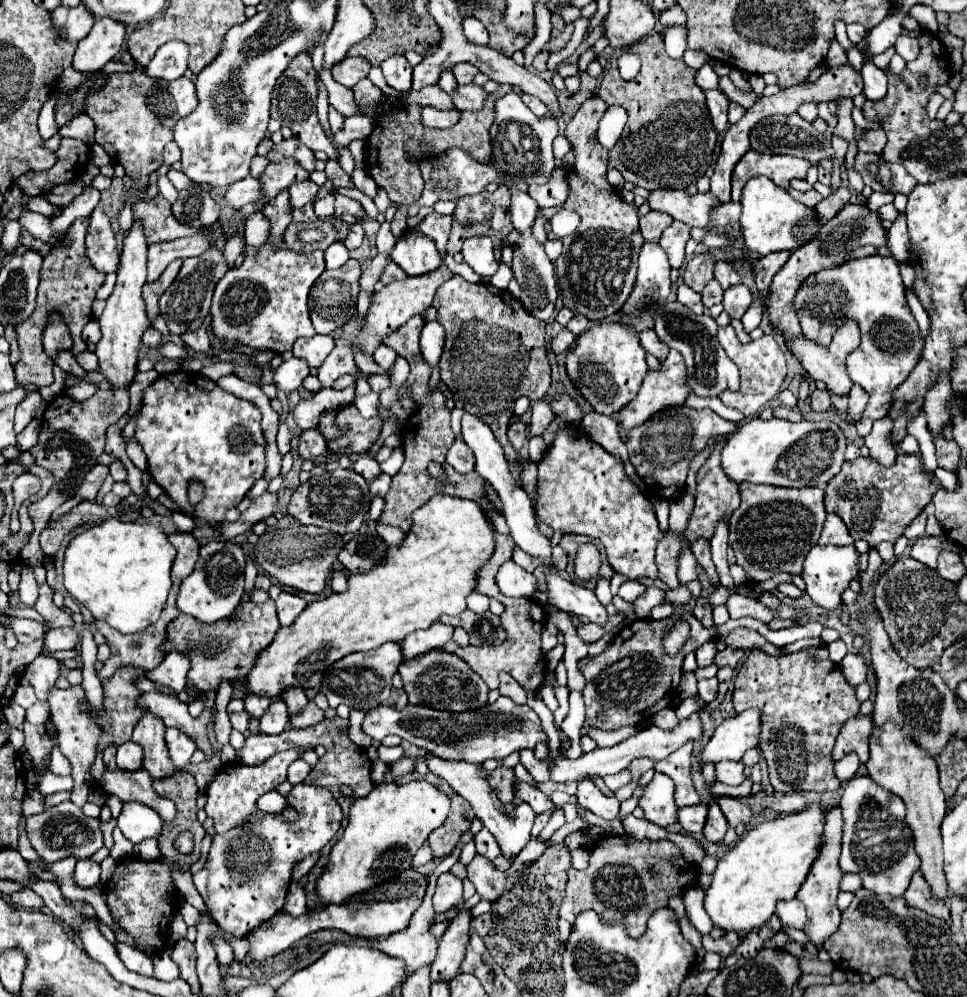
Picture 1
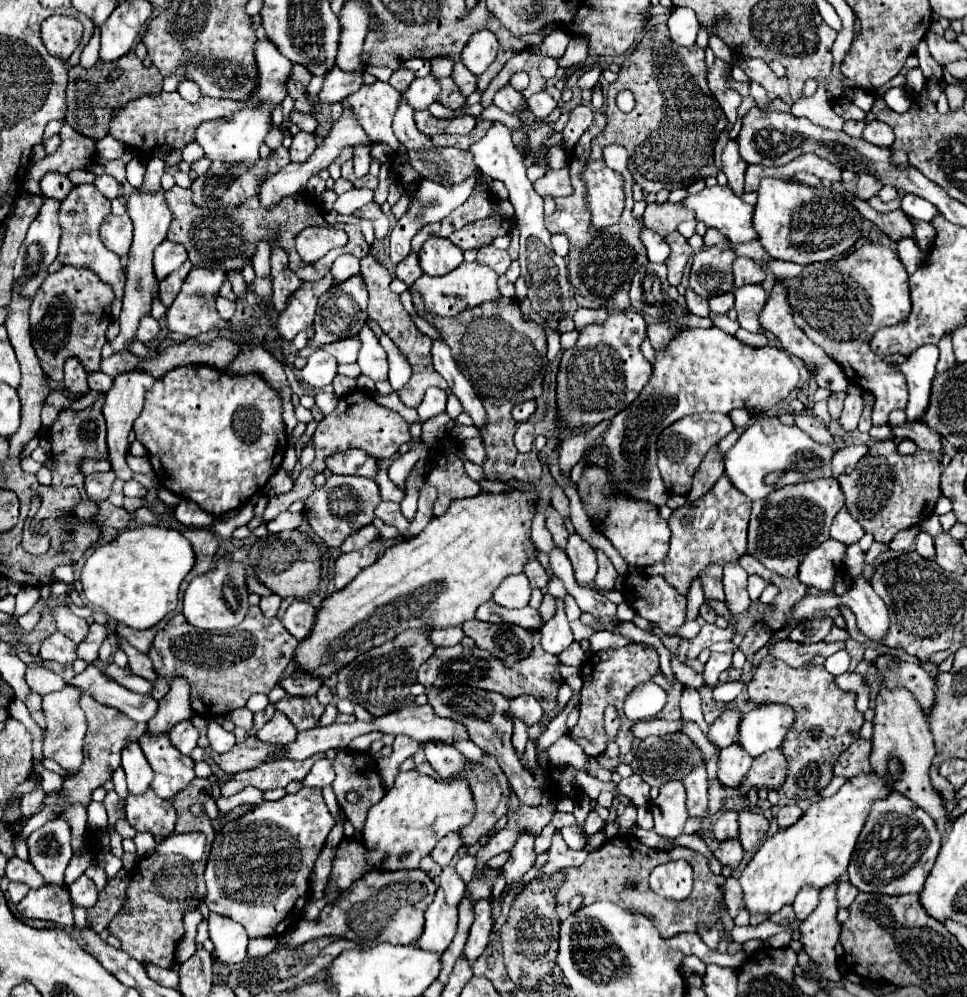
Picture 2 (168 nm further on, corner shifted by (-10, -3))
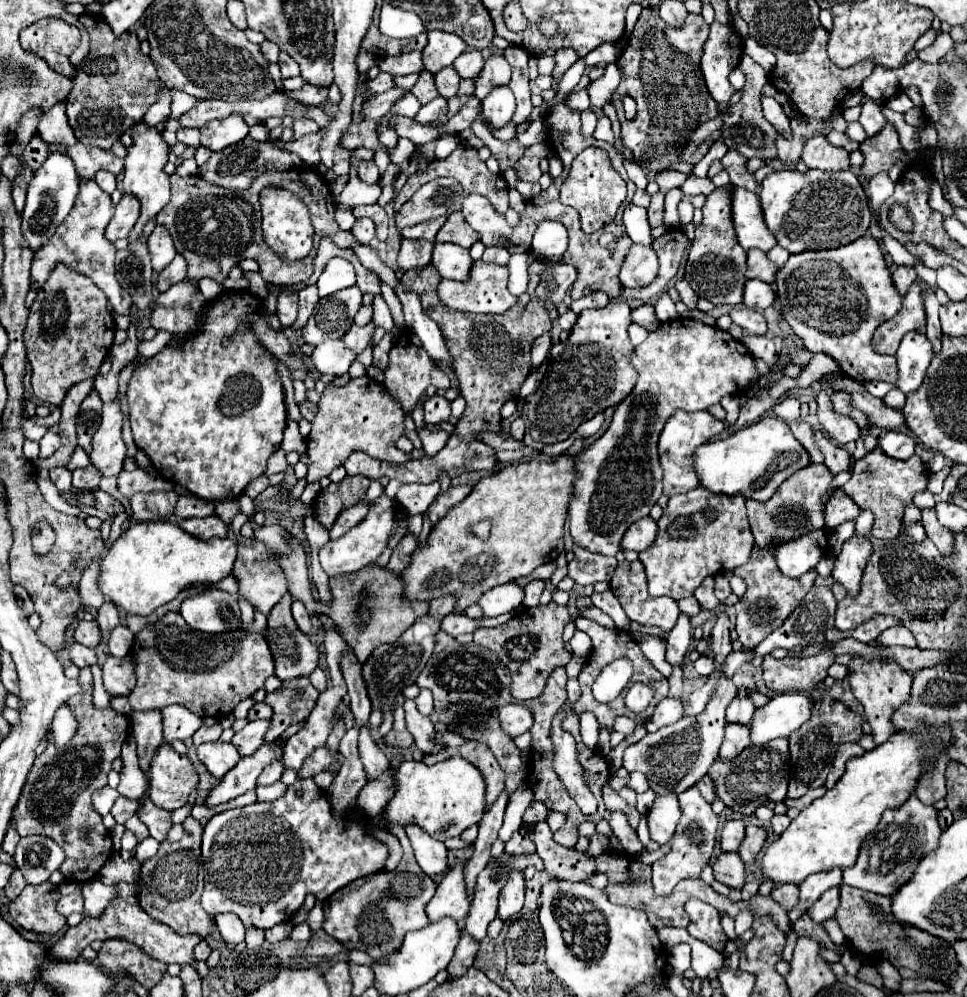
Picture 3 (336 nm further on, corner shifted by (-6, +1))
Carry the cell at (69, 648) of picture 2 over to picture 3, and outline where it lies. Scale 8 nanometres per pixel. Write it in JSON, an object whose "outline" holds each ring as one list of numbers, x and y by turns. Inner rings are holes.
{"outline":[[74,641,70,645,70,661,74,665,78,665,78,667,92,665,92,663,96,663,96,653,92,649,88,649,88,647,84,647,84,645,80,645,80,643]]}

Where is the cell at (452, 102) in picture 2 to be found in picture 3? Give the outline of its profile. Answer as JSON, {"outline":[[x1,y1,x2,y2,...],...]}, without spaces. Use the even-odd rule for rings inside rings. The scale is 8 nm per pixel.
{"outline":[[422,71,418,83,412,87,412,93,414,93,416,99,420,99,420,103,430,103,432,99,436,99,438,89,436,89,436,83,434,83,434,75,428,73,428,71]]}

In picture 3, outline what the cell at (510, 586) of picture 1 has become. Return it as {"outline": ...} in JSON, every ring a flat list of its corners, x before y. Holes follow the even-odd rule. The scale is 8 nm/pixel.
{"outline":[[508,581,504,585,492,587,482,595,478,605,482,607,486,617,496,617,502,613,516,611,524,601,524,591,516,581]]}

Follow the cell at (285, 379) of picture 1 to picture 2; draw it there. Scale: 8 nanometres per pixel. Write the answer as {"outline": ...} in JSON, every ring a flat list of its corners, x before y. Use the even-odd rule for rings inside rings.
{"outline":[[316,349,308,357,308,365,302,369,302,381,314,389,328,387,338,375,338,361,322,349]]}

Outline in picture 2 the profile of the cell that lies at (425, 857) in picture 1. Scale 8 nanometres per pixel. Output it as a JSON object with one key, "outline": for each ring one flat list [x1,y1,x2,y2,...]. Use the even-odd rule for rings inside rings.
{"outline":[[456,831,456,833,450,833,450,835,446,835,436,847,434,847,434,851,432,851,432,859,438,863,438,865,448,865,452,859,454,859,454,855,462,849,462,833,460,831]]}

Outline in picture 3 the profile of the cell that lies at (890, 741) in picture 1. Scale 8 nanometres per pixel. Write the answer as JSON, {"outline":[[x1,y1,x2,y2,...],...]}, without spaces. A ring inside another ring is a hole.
{"outline":[[852,659,850,687,854,697,860,699,860,703,864,705,864,717,872,727,872,737,876,745,882,745,888,737,898,733,898,729,892,725,892,715,902,703,908,703,910,685,912,677,902,671,902,667,898,667,896,663,866,663,864,659]]}

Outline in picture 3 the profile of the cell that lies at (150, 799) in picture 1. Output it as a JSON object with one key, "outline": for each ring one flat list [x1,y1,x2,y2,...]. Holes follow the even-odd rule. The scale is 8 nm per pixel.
{"outline":[[144,799,144,801,140,801,140,807,138,807,136,815,138,815,138,819,148,827,150,835,152,835,156,841,164,841,164,839,166,839,166,833,168,833,168,829,172,827,170,811,156,807,150,799]]}

